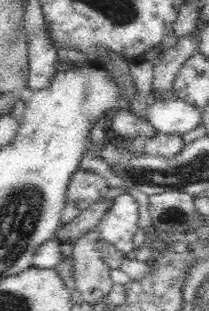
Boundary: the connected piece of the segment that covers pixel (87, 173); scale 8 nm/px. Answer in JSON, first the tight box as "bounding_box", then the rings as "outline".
{"bounding_box":[60,170,110,226],"outline":[[[77,170],[71,176],[65,194],[65,204],[60,218],[61,226],[71,222],[99,198],[103,198],[109,188],[110,185],[101,174],[91,170]]]}

